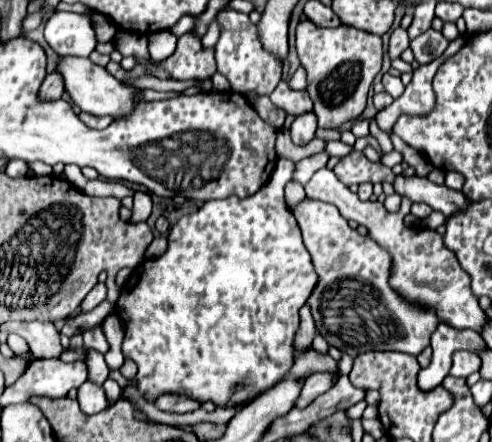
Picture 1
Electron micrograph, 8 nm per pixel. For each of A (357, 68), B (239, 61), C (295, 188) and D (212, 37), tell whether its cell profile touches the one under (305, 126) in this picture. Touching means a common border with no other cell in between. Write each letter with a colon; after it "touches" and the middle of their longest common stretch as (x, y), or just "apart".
A: touches (316, 116)
B: apart
C: apart
D: apart

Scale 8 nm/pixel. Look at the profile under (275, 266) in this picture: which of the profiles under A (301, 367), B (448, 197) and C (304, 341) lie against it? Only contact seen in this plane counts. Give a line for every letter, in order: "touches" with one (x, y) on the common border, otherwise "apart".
A: touches (293, 363)
B: apart
C: touches (297, 328)

